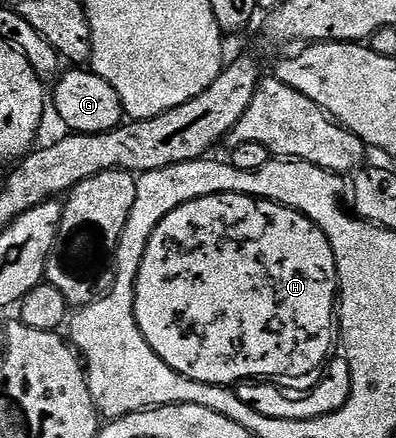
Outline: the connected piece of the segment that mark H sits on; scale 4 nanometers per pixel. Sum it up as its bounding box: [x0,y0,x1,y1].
[135,192,338,386]

